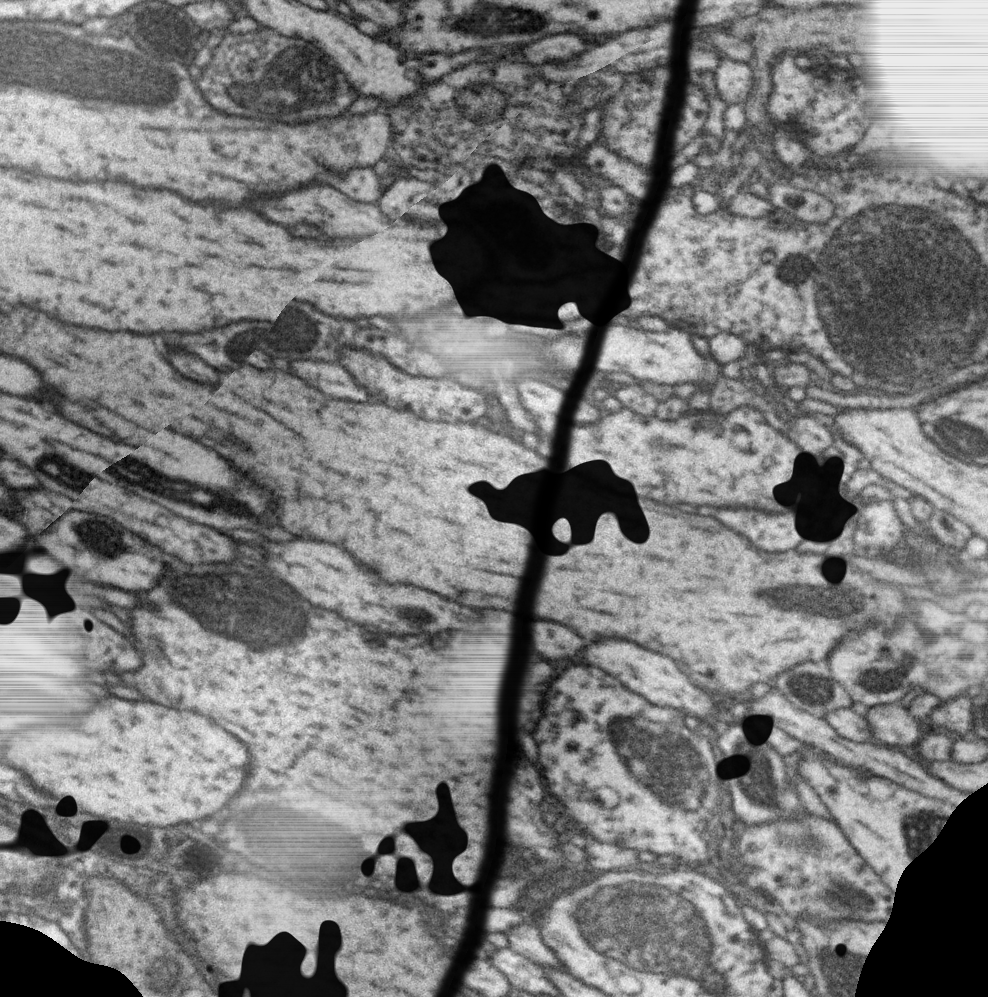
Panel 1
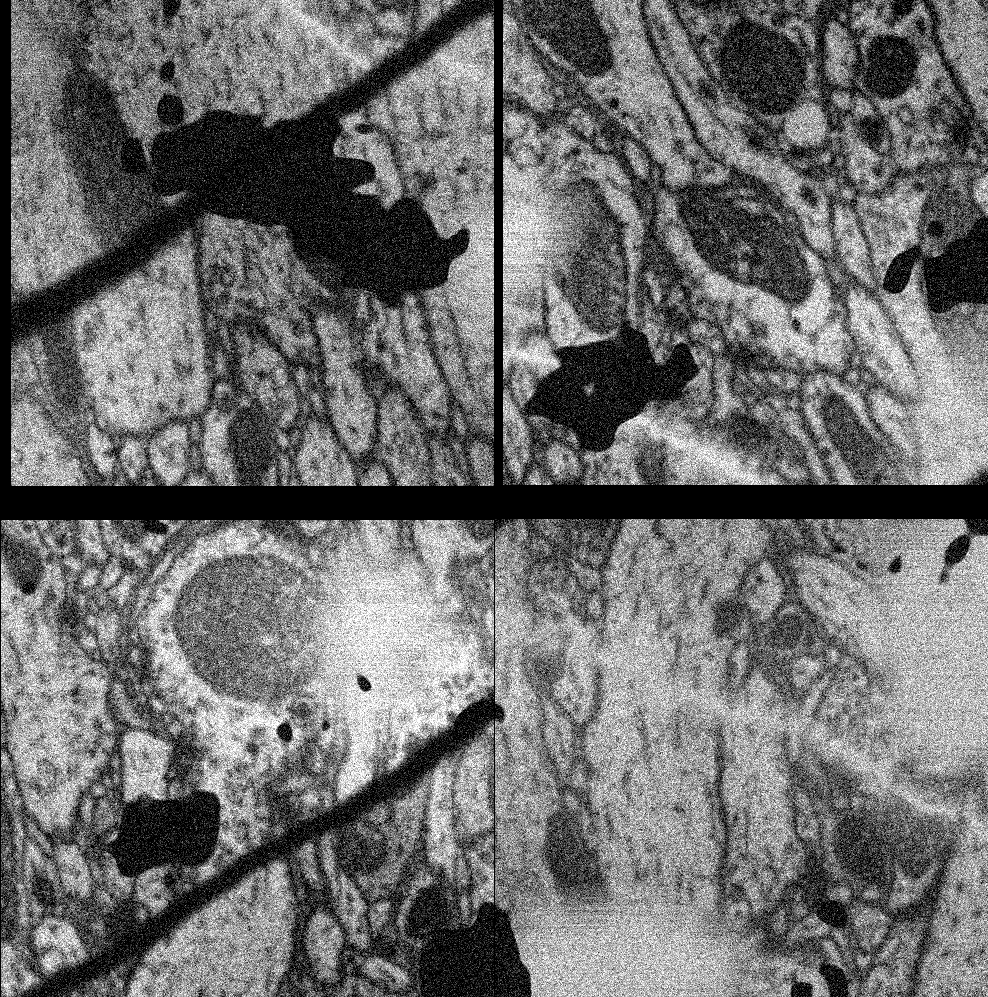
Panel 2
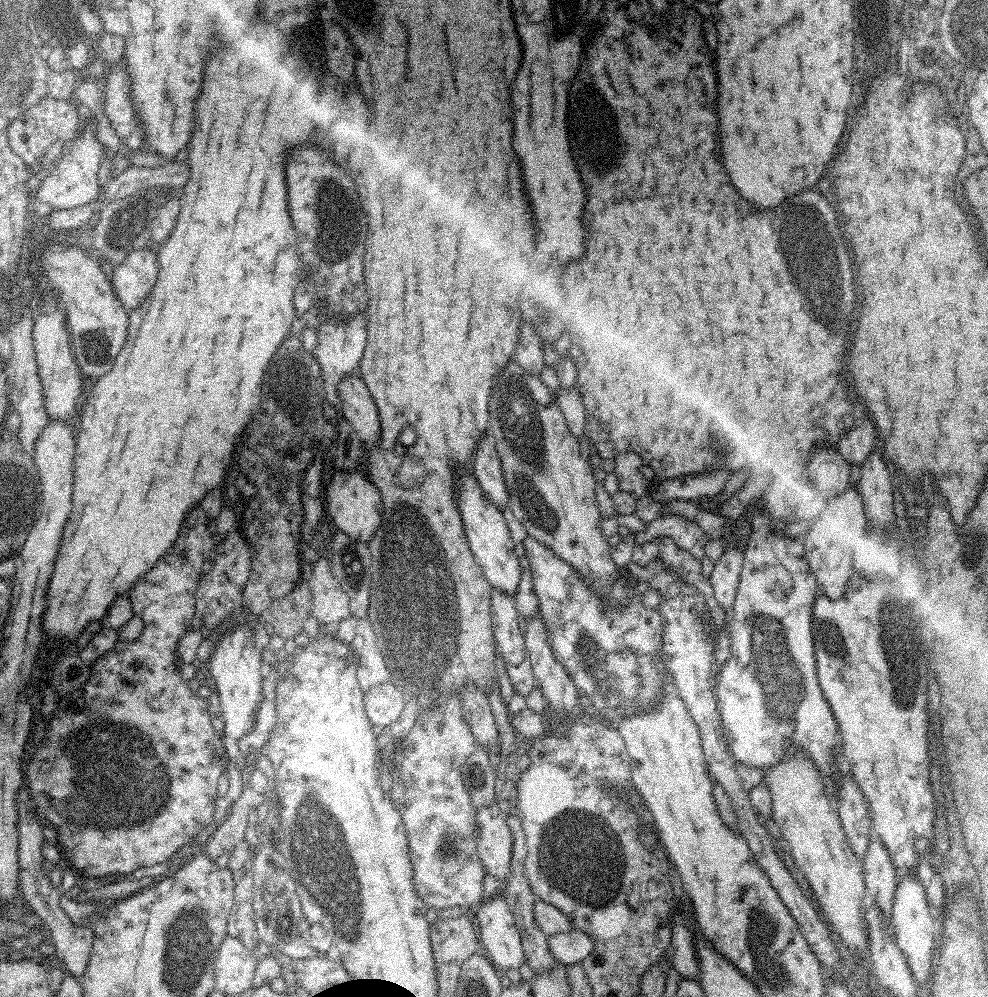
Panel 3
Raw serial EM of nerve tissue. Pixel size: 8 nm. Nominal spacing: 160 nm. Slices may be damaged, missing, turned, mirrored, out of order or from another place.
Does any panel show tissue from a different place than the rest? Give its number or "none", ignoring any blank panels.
none

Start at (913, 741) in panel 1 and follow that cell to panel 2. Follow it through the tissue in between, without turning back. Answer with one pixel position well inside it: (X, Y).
(841, 60)

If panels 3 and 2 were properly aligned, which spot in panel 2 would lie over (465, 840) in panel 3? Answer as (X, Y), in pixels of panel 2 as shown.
(882, 66)

